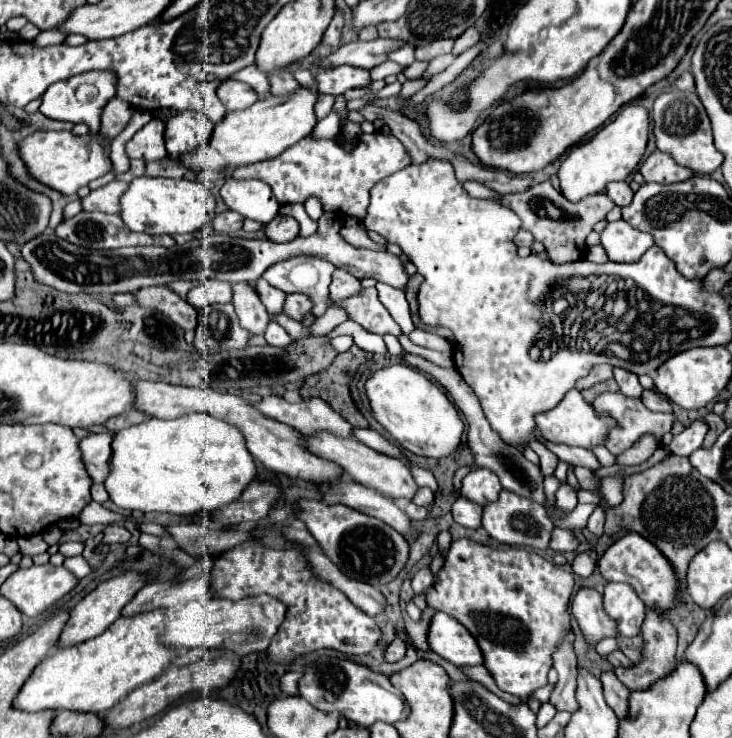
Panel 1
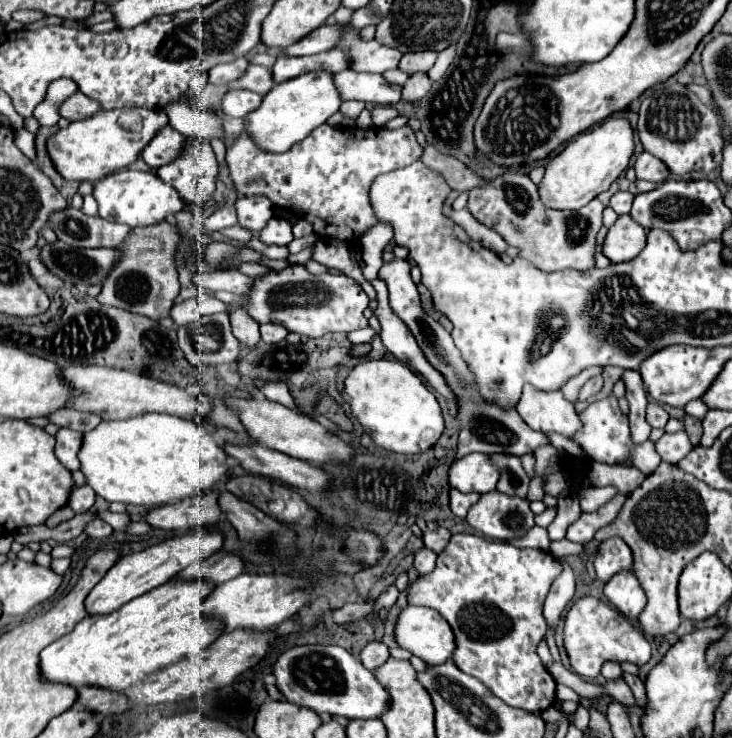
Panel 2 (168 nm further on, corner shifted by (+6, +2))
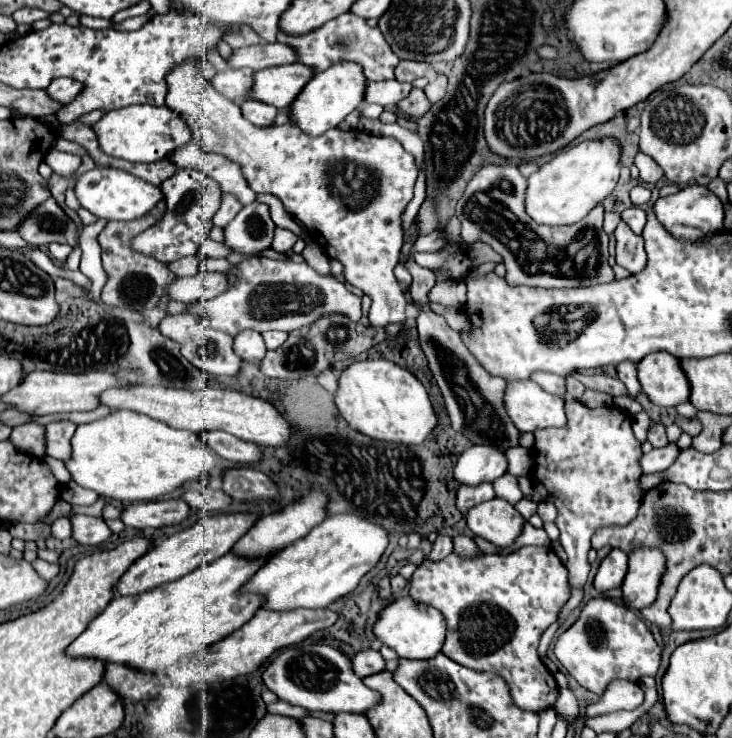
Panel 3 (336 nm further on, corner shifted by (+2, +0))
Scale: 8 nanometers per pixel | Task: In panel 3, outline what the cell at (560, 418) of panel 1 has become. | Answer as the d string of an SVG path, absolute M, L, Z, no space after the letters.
M530 379L506 387L506 411L520 431L566 427L564 399L544 391Z

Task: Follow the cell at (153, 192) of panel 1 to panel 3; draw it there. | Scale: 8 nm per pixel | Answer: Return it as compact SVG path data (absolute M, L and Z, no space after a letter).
M92 169L84 173L76 183L76 195L88 211L92 211L96 217L104 217L108 221L134 221L150 213L158 201L164 199L164 193L160 187L128 173L122 169Z

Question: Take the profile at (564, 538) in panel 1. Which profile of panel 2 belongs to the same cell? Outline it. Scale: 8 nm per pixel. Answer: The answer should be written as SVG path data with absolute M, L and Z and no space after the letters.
M532 527L526 535L518 537L518 539L512 539L512 541L506 541L510 545L516 545L516 547L536 547L536 549L542 549L542 551L548 551L550 547L550 537L546 533L546 529L542 527Z

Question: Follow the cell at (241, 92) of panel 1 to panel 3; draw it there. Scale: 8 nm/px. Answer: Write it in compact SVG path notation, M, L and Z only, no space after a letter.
M246 99L246 101L242 101L240 109L242 109L242 115L244 115L250 123L254 123L254 125L258 125L258 127L268 127L268 125L272 125L272 121L274 121L274 117L276 117L276 113L278 113L278 109L276 109L274 105L262 103L262 101L258 101L258 99Z

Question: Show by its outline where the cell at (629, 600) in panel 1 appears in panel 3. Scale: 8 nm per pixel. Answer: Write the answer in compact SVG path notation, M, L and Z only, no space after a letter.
M634 549L628 561L628 573L622 583L622 601L630 609L644 609L654 603L658 583L664 571L664 555L658 549Z

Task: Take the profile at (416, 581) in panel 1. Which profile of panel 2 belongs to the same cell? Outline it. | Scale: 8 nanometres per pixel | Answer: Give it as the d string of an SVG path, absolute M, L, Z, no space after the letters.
M428 547L418 549L418 551L416 551L416 557L414 557L414 567L416 567L416 571L418 571L420 575L430 573L430 571L434 569L434 565L436 565L436 557L438 557L438 553L432 551L432 549L428 549Z

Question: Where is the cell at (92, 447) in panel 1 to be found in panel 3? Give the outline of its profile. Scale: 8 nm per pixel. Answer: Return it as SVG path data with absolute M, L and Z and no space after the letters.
M58 421L58 423L46 425L46 455L66 463L72 455L70 441L74 431L76 431L76 425L70 421Z

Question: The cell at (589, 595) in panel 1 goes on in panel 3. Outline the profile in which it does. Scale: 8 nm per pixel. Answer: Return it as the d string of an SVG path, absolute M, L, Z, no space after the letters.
M594 597L584 605L576 623L558 637L554 653L582 687L598 695L616 677L630 681L638 681L644 675L654 677L660 665L660 645L648 631L644 619L630 607L608 597Z

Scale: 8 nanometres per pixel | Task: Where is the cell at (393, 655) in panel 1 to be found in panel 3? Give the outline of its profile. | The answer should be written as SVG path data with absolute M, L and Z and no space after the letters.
M366 649L366 651L360 651L354 659L352 659L352 667L356 671L358 677L368 677L368 675L374 675L374 673L380 673L386 669L386 659L380 655L380 651L376 649Z

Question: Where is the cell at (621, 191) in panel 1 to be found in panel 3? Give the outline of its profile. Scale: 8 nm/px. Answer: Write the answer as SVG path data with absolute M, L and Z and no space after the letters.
M628 207L622 211L622 219L630 225L634 233L642 233L642 227L646 225L646 213L640 207Z

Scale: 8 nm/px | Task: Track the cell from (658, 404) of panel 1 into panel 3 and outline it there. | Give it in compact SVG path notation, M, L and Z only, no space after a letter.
M652 423L648 429L648 441L652 443L652 447L664 447L668 443L666 427L662 423Z

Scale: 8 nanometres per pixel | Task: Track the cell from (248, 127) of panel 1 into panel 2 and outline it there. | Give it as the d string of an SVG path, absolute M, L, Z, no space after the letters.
M310 71L290 81L276 85L262 101L262 105L250 113L246 133L264 149L272 153L288 151L298 141L306 139L318 125L326 123L340 109L340 95L334 85L334 75L326 71Z

